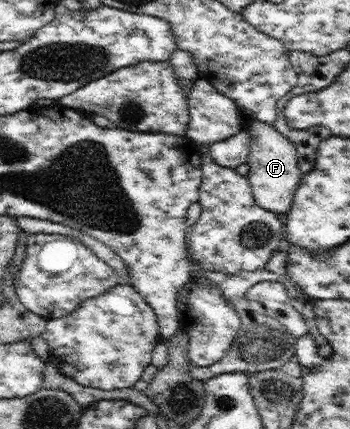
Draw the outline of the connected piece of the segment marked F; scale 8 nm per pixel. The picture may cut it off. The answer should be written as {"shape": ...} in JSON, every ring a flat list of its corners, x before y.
{"shape":[[252,116,244,120,242,129,249,133,251,141,247,159,250,173,246,176,249,179,256,203,261,208,276,214,288,213,292,207,296,188,303,176,298,167,296,147,287,137,276,131,273,125,265,124]]}

